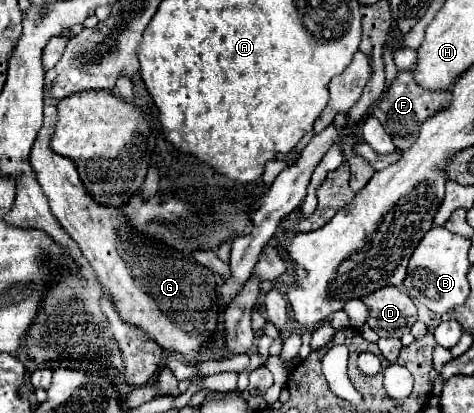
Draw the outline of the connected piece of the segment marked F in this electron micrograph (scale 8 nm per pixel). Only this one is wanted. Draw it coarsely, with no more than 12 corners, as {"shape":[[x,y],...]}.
{"shape":[[398,71],[372,105],[398,149],[408,149],[426,117],[452,101],[428,91],[414,71]]}

